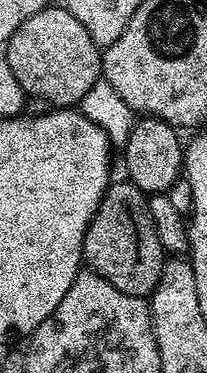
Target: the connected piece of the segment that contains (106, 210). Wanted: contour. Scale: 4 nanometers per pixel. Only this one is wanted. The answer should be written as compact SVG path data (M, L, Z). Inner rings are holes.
M127 179L113 180L86 227L83 264L91 272L102 275L110 287L118 287L118 291L126 295L148 299L158 287L165 260L166 254L162 243L158 243L158 230L150 215L148 197Z

